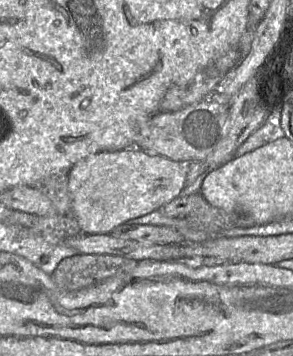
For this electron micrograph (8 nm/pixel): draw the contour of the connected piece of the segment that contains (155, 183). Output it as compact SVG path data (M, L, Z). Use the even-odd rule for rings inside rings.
M137 148L105 151L77 162L68 172L73 214L83 234L109 234L128 221L159 210L186 187L190 161L178 162Z

